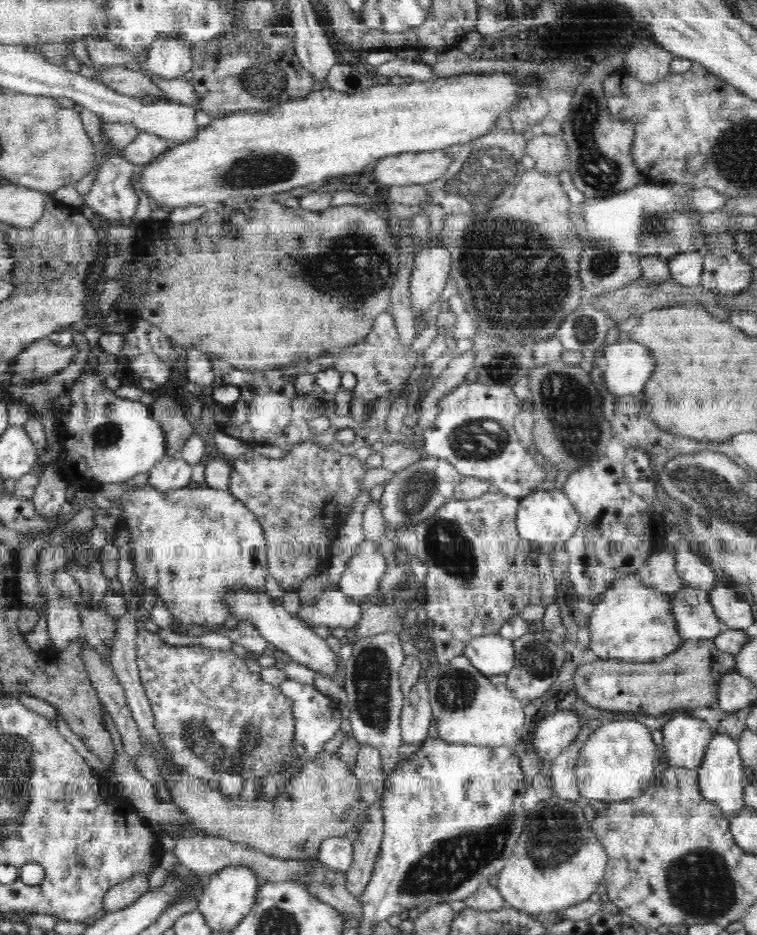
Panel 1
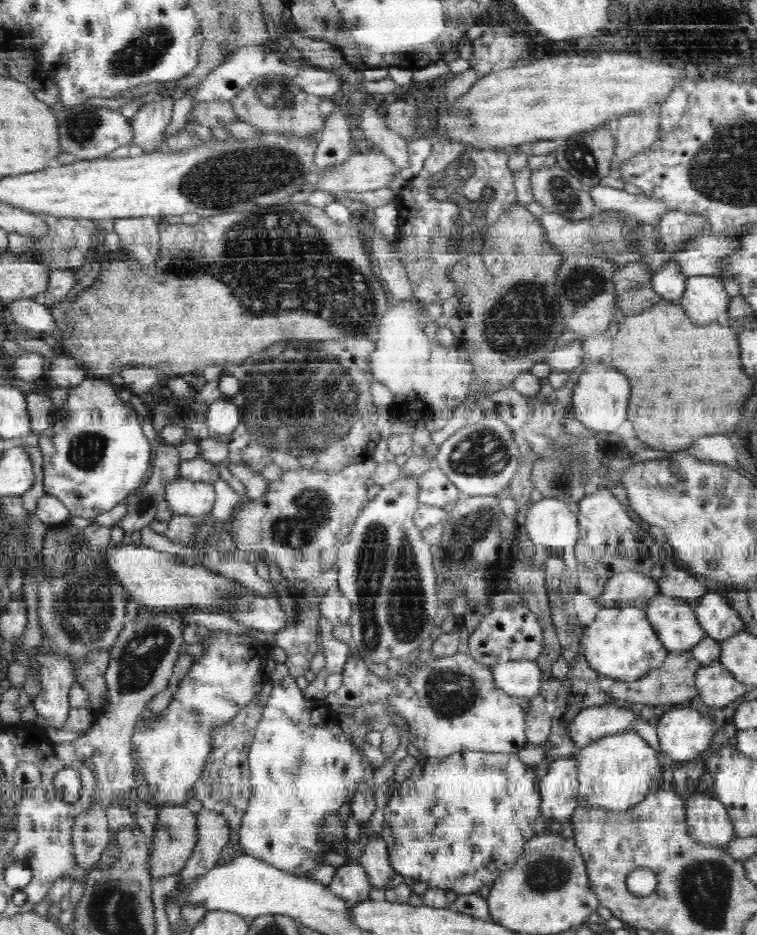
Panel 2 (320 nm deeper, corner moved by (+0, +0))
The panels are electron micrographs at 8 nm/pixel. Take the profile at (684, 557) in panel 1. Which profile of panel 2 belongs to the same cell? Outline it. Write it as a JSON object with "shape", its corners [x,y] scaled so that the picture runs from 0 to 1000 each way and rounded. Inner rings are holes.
{"shape":[[[880,599],[873,617],[868,618],[872,635],[902,642],[925,640],[933,635],[929,619],[914,614],[913,610],[893,607],[888,602]]]}

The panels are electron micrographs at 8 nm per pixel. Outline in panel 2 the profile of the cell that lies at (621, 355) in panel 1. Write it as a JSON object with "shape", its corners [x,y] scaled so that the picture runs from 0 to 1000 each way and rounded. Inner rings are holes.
{"shape":[[[777,388],[757,417],[760,448],[785,462],[814,462],[827,445],[830,424],[832,424],[832,411],[824,400],[819,400],[803,391]]]}

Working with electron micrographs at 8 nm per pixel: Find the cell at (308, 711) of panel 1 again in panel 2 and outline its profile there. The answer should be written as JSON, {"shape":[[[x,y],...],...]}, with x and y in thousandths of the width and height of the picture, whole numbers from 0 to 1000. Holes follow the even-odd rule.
{"shape":[[[379,721],[374,726],[367,736],[358,738],[357,749],[353,749],[346,768],[337,779],[329,804],[333,849],[316,889],[317,902],[324,913],[359,924],[370,932],[408,940],[417,928],[428,925],[425,917],[439,911],[432,903],[424,903],[421,894],[429,874],[457,870],[476,836],[487,841],[493,850],[494,826],[481,805],[465,797],[462,786],[448,775],[448,763],[429,751],[423,751],[420,757],[415,748],[402,747],[387,723]]]}

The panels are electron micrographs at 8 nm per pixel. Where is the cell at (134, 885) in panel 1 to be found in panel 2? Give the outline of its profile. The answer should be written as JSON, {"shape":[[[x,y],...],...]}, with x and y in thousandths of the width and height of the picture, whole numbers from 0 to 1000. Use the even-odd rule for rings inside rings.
{"shape":[[[214,861],[209,864],[207,873],[202,909],[198,910],[196,919],[201,941],[239,933],[247,926],[262,902],[260,873],[251,865],[244,862]]]}

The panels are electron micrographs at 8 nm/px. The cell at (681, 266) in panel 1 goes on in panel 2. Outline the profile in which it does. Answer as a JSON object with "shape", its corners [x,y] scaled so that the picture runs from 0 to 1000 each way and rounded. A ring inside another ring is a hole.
{"shape":[[[885,278],[864,291],[859,301],[864,312],[878,323],[894,324],[904,314],[908,296],[898,283]]]}

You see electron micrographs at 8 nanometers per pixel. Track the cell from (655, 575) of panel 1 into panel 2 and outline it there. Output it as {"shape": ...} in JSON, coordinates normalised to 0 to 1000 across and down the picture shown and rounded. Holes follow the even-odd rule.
{"shape":[[[819,612],[803,620],[798,633],[791,637],[789,649],[830,647],[843,645],[849,647],[853,642],[872,635],[869,619],[859,614],[843,612]]]}

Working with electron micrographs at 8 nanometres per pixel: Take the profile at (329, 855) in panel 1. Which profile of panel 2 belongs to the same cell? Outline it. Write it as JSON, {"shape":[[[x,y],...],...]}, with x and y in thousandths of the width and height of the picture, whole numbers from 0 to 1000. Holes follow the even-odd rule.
{"shape":[[[458,921],[444,928],[443,937],[433,950],[444,958],[468,966],[483,964],[491,953],[487,938],[473,921]]]}

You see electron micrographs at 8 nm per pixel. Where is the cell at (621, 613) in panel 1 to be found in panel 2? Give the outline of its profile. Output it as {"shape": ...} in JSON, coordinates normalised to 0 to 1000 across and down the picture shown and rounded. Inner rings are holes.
{"shape":[[[843,645],[793,650],[787,662],[770,674],[768,690],[779,714],[812,728],[843,727],[869,714],[884,698],[856,664],[849,647]]]}

